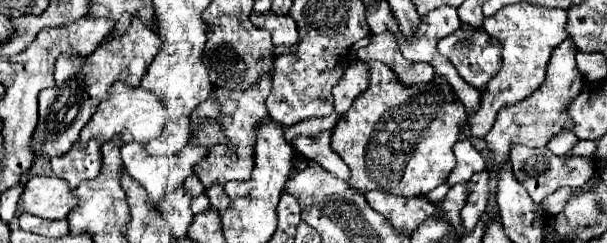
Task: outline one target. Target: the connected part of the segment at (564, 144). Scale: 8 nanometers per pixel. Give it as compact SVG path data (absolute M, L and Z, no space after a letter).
M565 130L565 132L561 132L561 134L557 134L549 144L547 144L547 148L553 152L553 154L569 154L573 148L575 148L575 144L579 142L579 138L573 134L573 132L569 132L569 130Z

